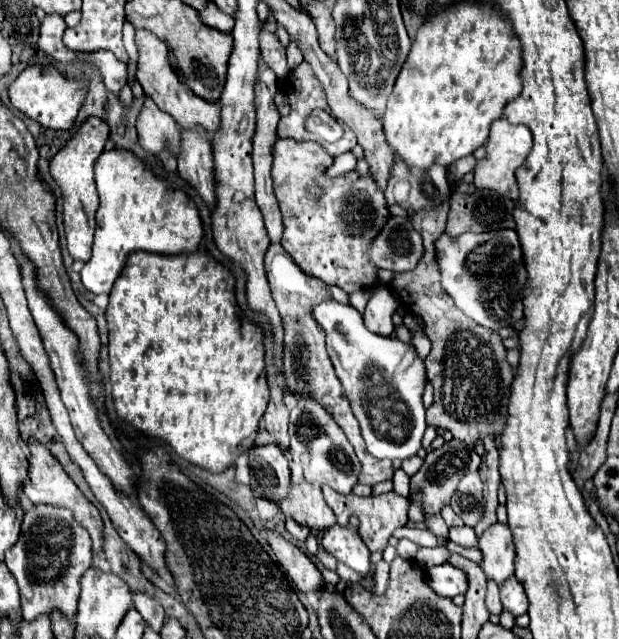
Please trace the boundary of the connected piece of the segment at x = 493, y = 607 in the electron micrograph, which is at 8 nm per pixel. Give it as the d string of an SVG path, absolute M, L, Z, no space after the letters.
M488 581L488 591L486 591L486 607L492 615L500 615L502 613L502 603L500 603L500 593L498 593L498 585L494 581Z

